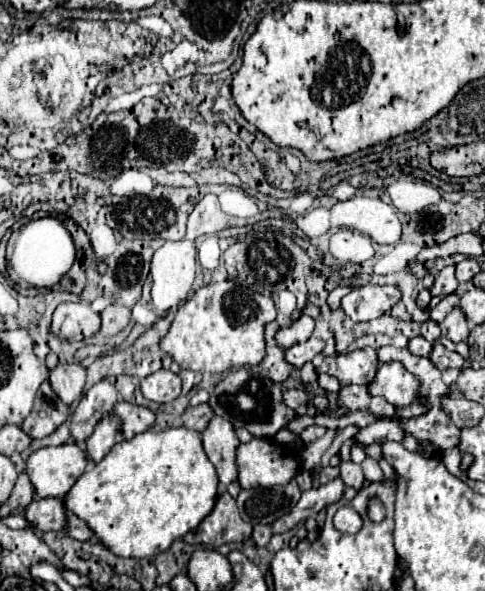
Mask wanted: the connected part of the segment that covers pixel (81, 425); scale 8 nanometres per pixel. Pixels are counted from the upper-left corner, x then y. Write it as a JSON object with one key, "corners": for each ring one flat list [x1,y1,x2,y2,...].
{"corners":[[101,380,93,388,89,388,73,412,71,436,77,442,85,442,93,434,97,422,113,410,117,400,119,400,119,392,107,380]]}

